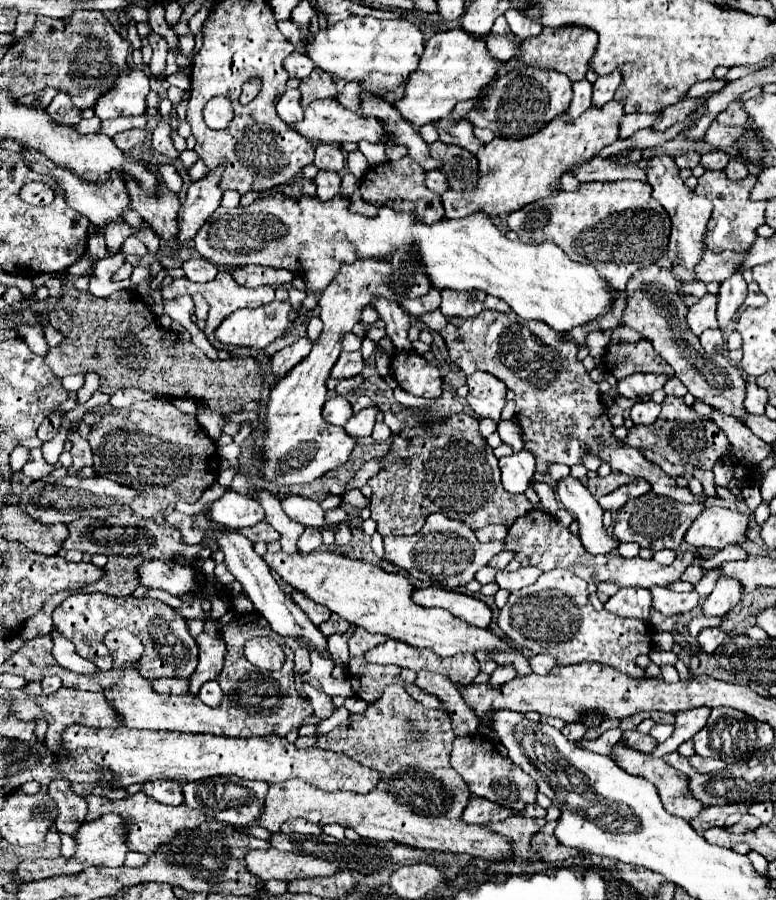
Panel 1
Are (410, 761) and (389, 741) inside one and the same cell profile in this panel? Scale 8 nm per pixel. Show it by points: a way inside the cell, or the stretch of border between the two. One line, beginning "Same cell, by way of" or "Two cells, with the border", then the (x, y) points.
Same cell, by way of (399, 751)

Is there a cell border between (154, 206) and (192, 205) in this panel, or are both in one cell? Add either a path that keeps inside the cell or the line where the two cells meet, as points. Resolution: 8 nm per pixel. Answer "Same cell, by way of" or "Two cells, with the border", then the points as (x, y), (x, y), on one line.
Two cells, with the border (177, 240), (178, 233), (180, 232), (177, 218), (178, 213), (181, 212), (181, 204)

